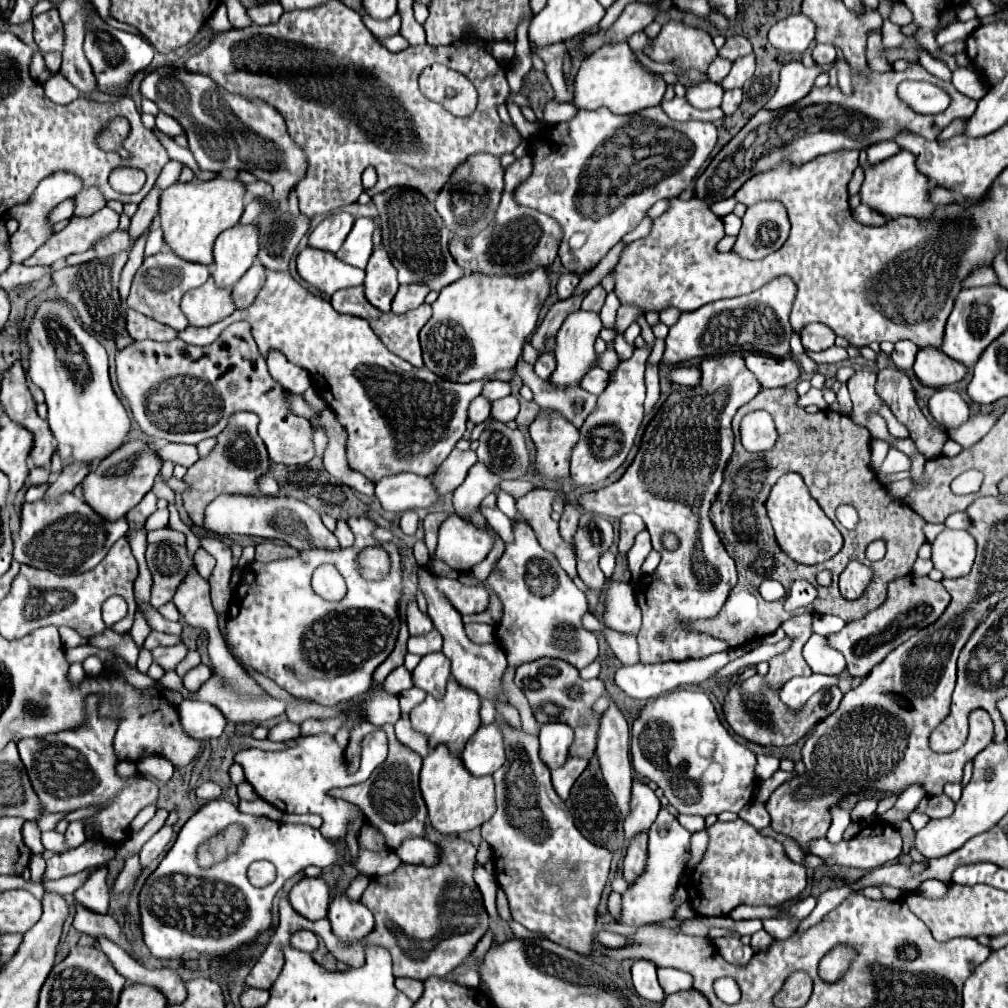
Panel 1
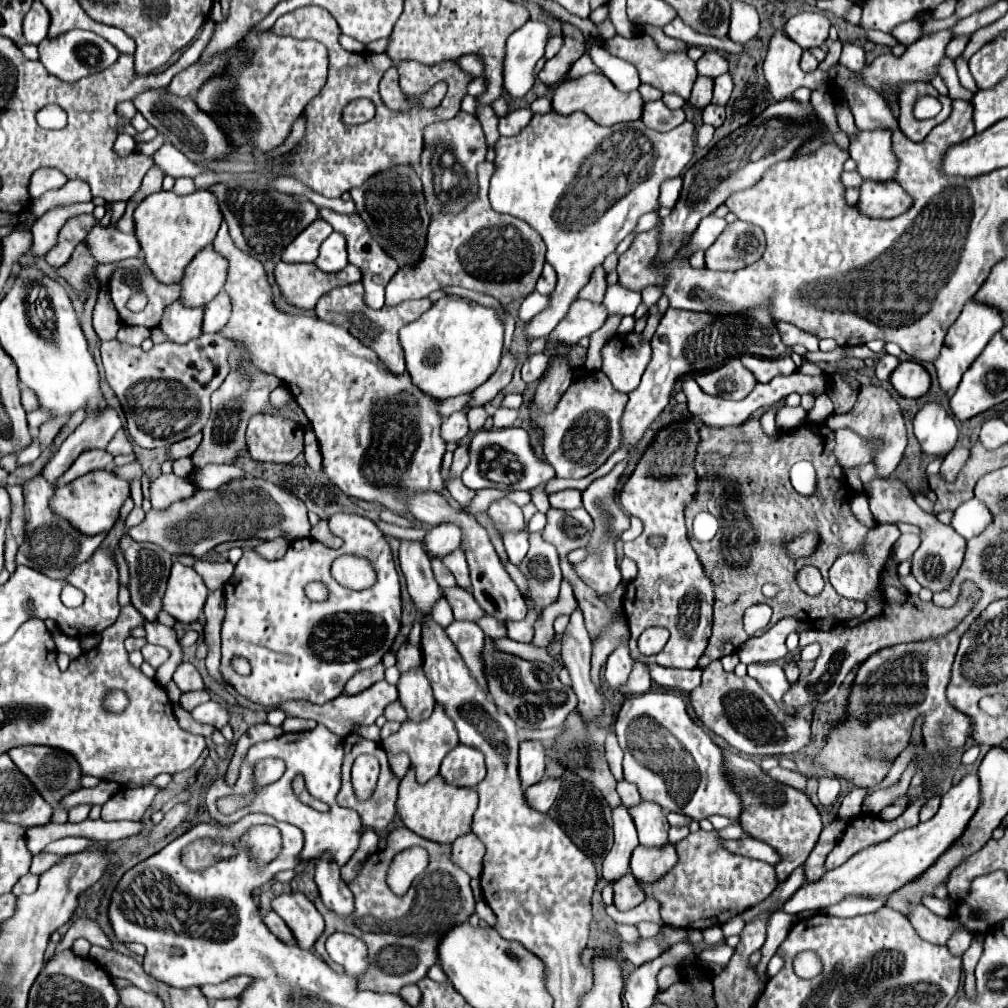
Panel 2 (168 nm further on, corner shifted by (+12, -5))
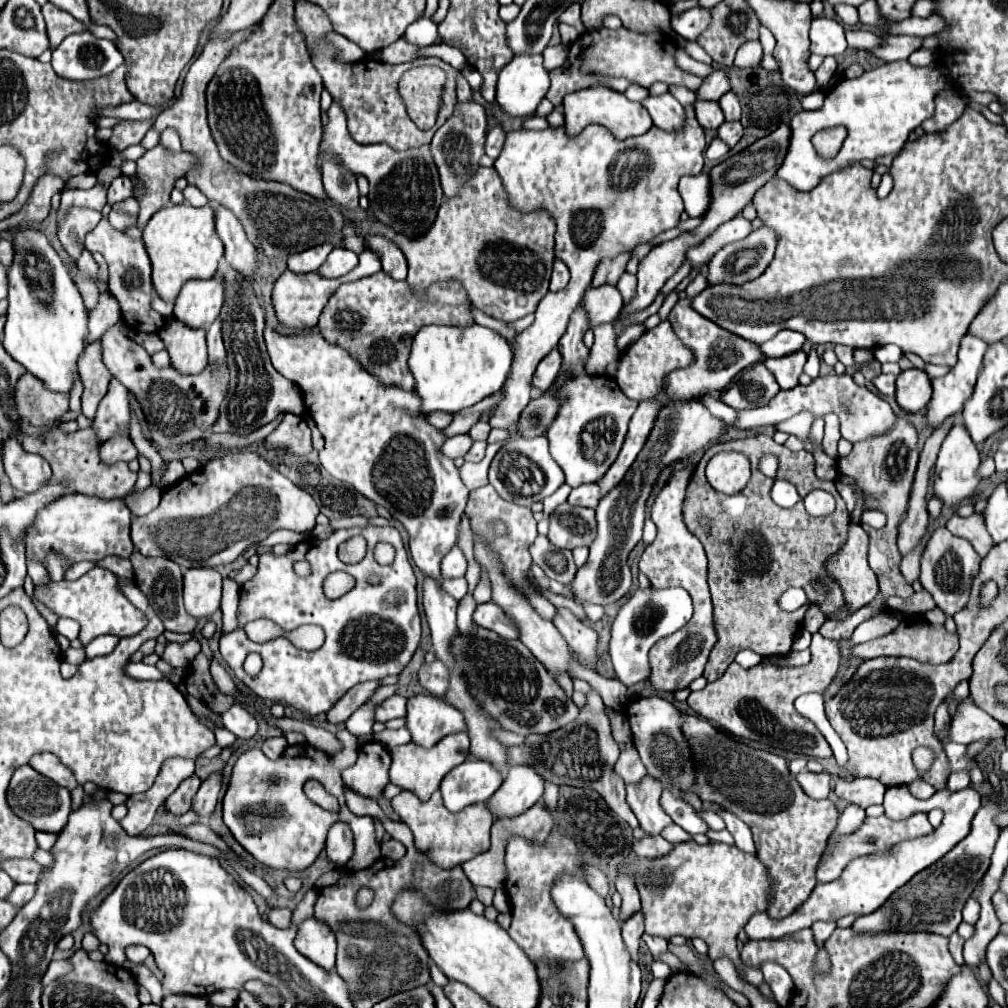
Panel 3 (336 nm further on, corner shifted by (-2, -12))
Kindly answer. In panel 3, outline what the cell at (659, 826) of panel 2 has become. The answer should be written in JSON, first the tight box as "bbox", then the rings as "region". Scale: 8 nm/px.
{"bbox":[626,774,672,836],"region":[[[648,774],[638,784],[626,784],[628,806],[640,820],[642,830],[652,836],[660,834],[662,828],[666,828],[672,822],[672,818],[660,806],[660,794],[662,782]]]}

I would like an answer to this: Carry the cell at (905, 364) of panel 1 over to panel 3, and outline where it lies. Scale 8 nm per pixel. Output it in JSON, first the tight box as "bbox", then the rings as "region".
{"bbox":[872,374,896,396],"region":[[[880,374],[876,378],[872,378],[872,384],[876,386],[876,390],[882,394],[882,396],[894,396],[894,380],[896,376],[892,374]]]}

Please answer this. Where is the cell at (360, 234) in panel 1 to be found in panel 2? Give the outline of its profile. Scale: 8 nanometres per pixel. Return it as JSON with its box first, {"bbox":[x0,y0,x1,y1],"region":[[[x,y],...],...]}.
{"bbox":[314,233,348,271],"region":[[[332,233],[320,247],[320,255],[314,261],[322,271],[340,271],[348,265],[348,255],[346,255],[346,239],[340,233]]]}

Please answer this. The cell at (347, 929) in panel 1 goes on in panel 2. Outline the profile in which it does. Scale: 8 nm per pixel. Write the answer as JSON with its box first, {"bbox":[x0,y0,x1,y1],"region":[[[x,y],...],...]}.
{"bbox":[316,857,354,917],"region":[[[320,857],[316,865],[316,885],[326,909],[340,917],[348,917],[354,911],[354,897],[348,885],[340,877],[340,867],[328,857]]]}

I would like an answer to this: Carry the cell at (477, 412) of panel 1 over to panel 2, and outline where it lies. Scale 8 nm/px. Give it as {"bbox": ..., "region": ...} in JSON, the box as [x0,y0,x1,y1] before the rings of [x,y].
{"bbox":[442,411,468,443],"region":[[[456,411],[442,423],[442,437],[446,443],[458,443],[462,437],[466,437],[468,431],[466,411]]]}

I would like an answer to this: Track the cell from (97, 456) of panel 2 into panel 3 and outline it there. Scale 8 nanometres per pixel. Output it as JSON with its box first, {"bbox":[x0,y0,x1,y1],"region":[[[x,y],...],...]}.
{"bbox":[100,432,138,464],"region":[[[118,432],[116,436],[112,436],[110,440],[106,440],[100,448],[100,454],[102,454],[102,460],[106,464],[114,464],[118,460],[124,460],[124,462],[130,462],[138,456],[138,450],[134,448],[132,440],[128,434],[124,432]]]}

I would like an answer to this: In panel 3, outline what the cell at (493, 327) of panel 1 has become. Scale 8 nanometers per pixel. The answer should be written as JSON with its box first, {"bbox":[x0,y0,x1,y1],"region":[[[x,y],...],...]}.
{"bbox":[410,326,512,414],"region":[[[424,326],[412,344],[410,352],[410,372],[416,380],[416,394],[422,402],[422,412],[442,410],[456,414],[464,408],[474,406],[486,396],[496,394],[504,380],[508,378],[512,364],[512,348],[504,336],[484,326],[470,328],[444,328],[444,326]]]}

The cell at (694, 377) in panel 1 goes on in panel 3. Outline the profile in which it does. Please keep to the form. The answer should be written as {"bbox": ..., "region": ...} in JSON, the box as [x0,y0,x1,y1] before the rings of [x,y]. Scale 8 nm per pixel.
{"bbox":[734,374,896,442],"region":[[[828,374],[828,376],[820,376],[816,378],[812,384],[808,386],[794,386],[790,390],[780,390],[768,406],[764,408],[754,408],[754,410],[740,410],[740,418],[738,424],[734,428],[742,428],[742,430],[750,430],[750,428],[760,428],[760,426],[772,426],[778,422],[784,422],[788,418],[792,418],[798,412],[812,412],[814,418],[824,418],[826,414],[834,412],[840,418],[840,434],[844,440],[848,442],[862,442],[862,440],[870,440],[876,436],[884,436],[894,428],[896,422],[896,414],[892,412],[890,404],[870,392],[864,386],[858,386],[850,374]]]}

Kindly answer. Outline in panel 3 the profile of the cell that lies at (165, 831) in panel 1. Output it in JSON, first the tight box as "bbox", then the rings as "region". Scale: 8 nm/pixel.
{"bbox":[192,772,222,818],"region":[[[212,772],[198,788],[192,808],[194,812],[198,812],[198,818],[208,818],[214,812],[216,800],[218,800],[218,792],[222,786],[222,772]]]}

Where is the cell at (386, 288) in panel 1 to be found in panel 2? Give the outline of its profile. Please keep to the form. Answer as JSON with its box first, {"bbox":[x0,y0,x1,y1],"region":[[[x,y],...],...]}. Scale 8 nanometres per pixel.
{"bbox":[320,209,396,309],"region":[[[320,209],[320,215],[322,215],[324,221],[328,221],[334,227],[334,231],[338,231],[346,237],[348,261],[362,271],[364,303],[372,309],[382,309],[384,307],[384,287],[392,279],[392,275],[396,273],[396,265],[392,265],[392,259],[380,249],[380,245],[376,245],[376,241],[372,241],[372,235],[368,233],[368,227],[364,225],[364,221],[360,219],[358,213],[356,215],[340,215],[340,213],[334,213],[330,209]]]}

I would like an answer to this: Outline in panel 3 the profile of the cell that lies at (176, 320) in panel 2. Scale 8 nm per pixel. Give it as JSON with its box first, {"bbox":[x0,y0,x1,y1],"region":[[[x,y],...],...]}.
{"bbox":[158,320,206,374],"region":[[[178,320],[166,322],[166,326],[158,332],[162,342],[166,344],[166,350],[170,354],[170,364],[182,372],[182,374],[200,374],[206,368],[206,330],[192,330],[184,324],[178,324]]]}

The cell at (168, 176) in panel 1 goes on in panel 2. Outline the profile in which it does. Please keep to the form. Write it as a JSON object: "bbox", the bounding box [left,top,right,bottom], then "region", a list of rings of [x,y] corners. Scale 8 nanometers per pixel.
{"bbox":[154,143,210,177],"region":[[[166,143],[162,149],[158,149],[154,153],[154,161],[156,161],[158,169],[162,169],[166,175],[172,175],[172,177],[196,177],[196,175],[202,175],[202,173],[210,171],[210,169],[206,169],[202,165],[196,165],[196,163],[188,161],[170,143]]]}

